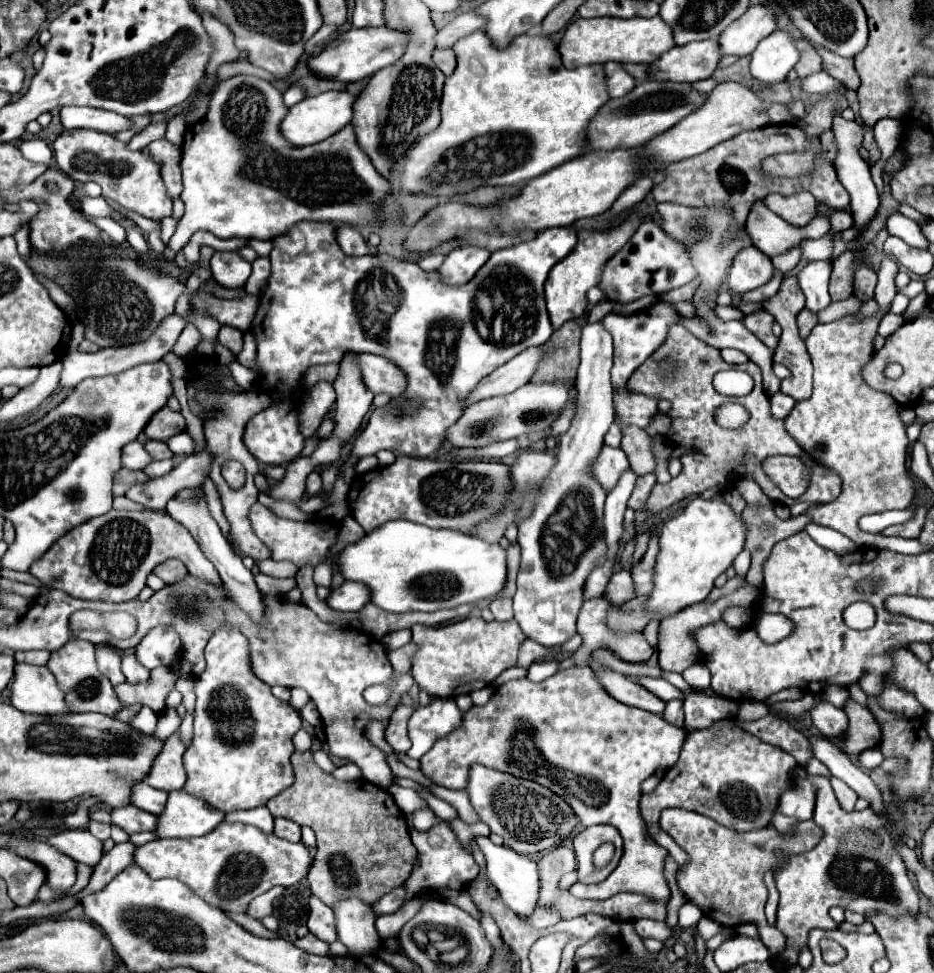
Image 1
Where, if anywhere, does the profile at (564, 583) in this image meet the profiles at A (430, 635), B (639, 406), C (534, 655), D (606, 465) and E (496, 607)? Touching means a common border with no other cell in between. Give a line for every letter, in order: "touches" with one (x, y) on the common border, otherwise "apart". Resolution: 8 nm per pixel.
A: touches (519, 627)
B: touches (612, 401)
C: touches (542, 644)
D: touches (592, 476)
E: touches (512, 608)

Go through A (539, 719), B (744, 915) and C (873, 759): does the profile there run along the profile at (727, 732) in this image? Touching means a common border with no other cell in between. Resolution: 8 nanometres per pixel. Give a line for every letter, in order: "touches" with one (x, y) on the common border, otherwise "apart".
A: touches (680, 750)
B: touches (710, 818)
C: apart

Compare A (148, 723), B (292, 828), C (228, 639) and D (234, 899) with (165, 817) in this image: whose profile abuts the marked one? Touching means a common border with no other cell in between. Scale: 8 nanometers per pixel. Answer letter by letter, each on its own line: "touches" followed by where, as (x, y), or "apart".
A: apart
B: apart
C: touches (203, 800)
D: touches (191, 837)

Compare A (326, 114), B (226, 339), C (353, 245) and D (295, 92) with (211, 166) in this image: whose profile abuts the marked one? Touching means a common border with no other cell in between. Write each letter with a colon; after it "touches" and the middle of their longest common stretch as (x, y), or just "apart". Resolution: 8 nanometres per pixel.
A: touches (308, 144)
B: apart
C: touches (349, 224)
D: touches (282, 99)

